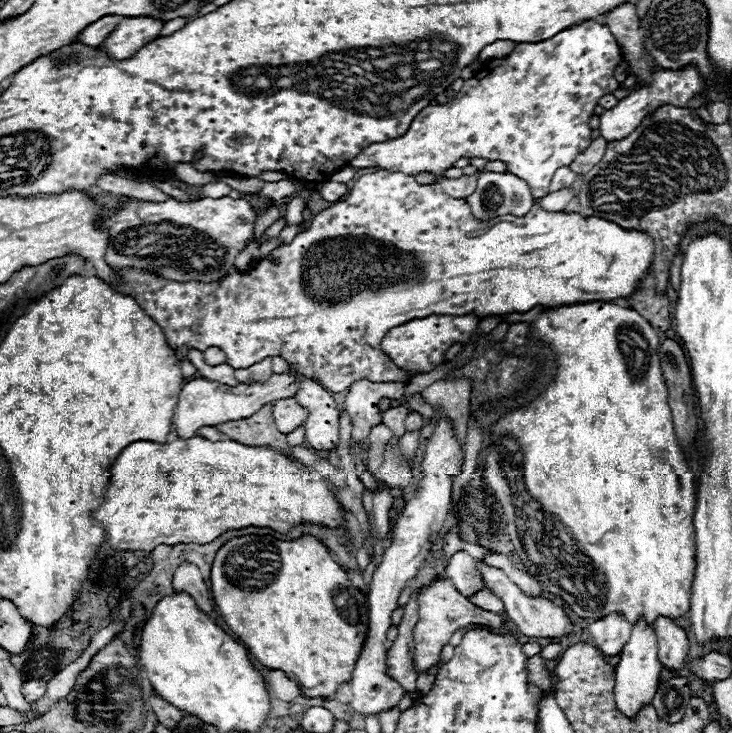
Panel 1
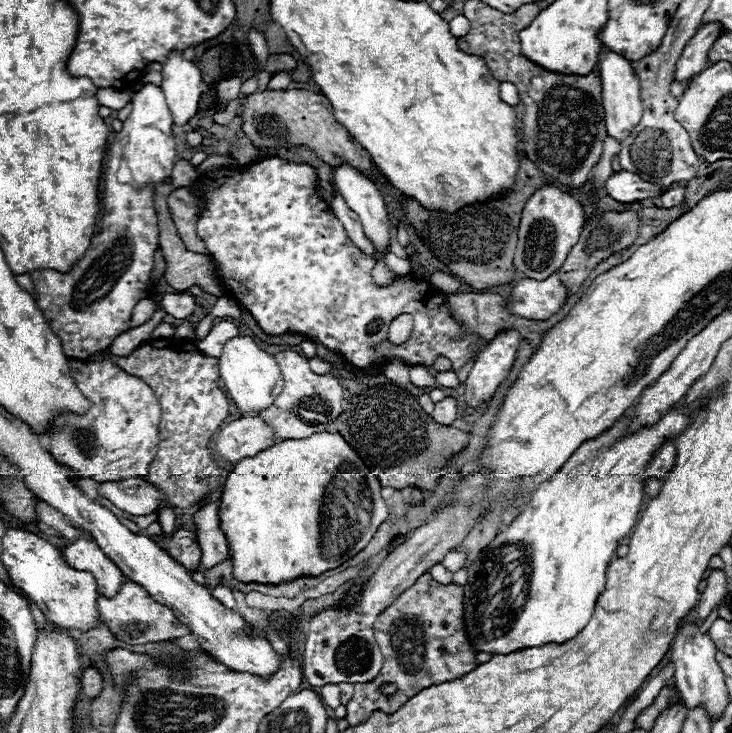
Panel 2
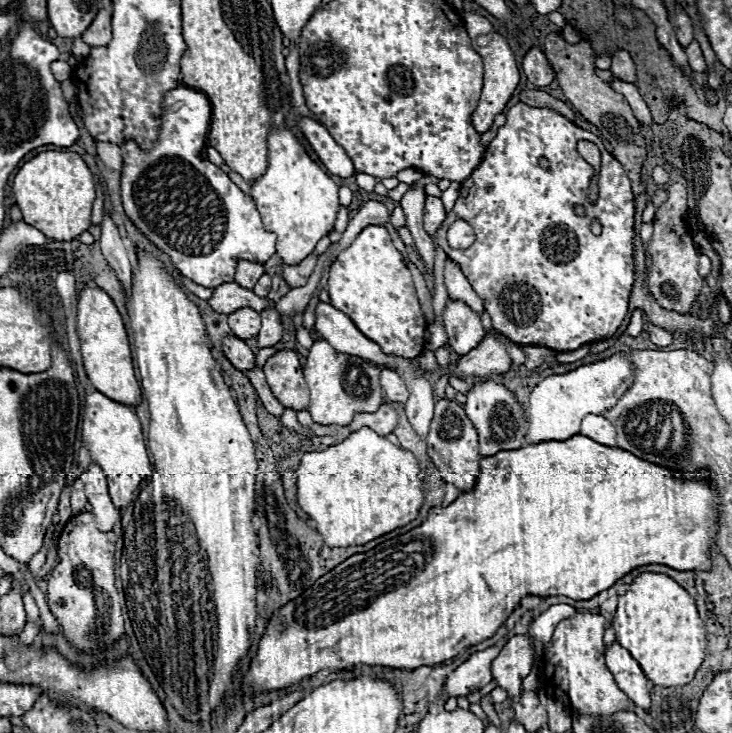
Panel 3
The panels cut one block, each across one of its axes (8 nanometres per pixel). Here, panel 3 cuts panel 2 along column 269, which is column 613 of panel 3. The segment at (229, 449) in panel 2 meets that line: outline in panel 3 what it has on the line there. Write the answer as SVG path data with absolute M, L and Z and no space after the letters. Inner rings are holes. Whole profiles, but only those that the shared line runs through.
M588 414L584 420L582 420L582 430L580 434L600 442L600 444L606 444L610 448L616 446L616 428L610 424L610 420L606 420L606 416L602 414Z

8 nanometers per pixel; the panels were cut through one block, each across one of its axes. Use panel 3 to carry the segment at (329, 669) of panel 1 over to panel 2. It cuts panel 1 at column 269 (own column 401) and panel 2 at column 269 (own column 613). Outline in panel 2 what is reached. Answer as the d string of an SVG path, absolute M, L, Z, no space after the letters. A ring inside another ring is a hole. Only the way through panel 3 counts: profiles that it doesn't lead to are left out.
M316 432L308 438L298 438L298 440L282 440L282 442L276 442L274 446L258 452L256 456L248 456L248 458L242 458L240 462L236 462L234 470L230 472L230 476L226 478L226 484L224 484L224 492L222 492L222 498L220 498L220 506L218 506L218 516L220 516L220 528L228 540L228 546L230 546L230 560L232 560L232 568L234 568L234 578L244 582L244 584L282 584L282 582L290 582L290 580L296 580L300 576L320 576L322 572L326 570L332 570L332 568L338 568L342 562L346 562L348 558L354 558L368 542L370 538L374 536L376 528L386 520L388 516L388 508L386 508L386 502L380 494L382 486L378 482L376 476L372 476L366 466L362 464L360 456L348 446L348 442L340 436L340 434L330 434L330 432Z

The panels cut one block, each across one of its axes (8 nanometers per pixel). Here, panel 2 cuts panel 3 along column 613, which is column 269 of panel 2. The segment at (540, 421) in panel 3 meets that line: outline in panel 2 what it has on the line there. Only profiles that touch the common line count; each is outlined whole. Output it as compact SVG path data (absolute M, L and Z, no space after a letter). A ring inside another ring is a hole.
M244 336L244 338L230 338L224 344L222 356L218 358L218 368L220 368L220 378L224 382L226 392L230 394L230 398L234 400L236 408L242 414L260 412L260 410L272 406L276 396L284 388L282 372L280 372L280 366L276 364L274 356L262 352L256 346L256 342L252 338L248 338L248 336Z

